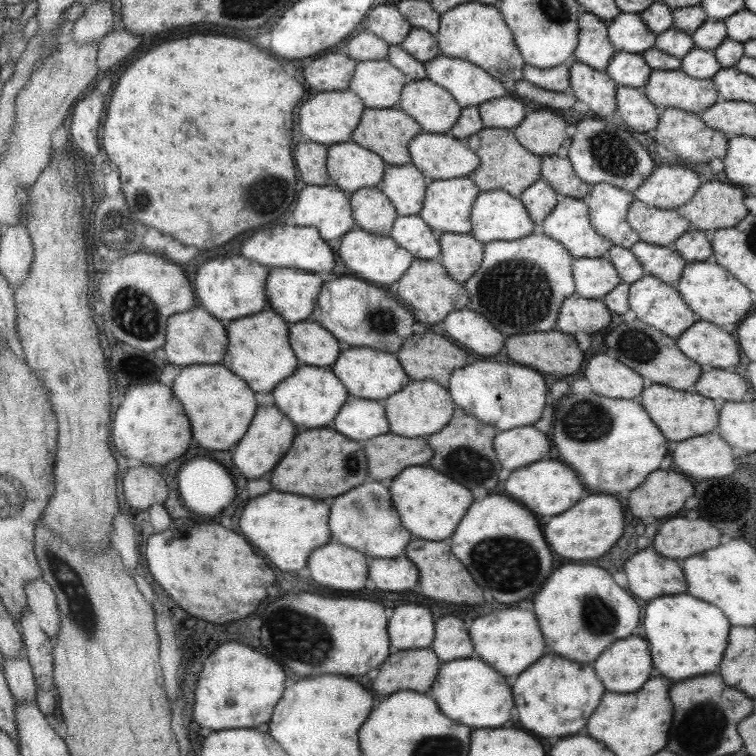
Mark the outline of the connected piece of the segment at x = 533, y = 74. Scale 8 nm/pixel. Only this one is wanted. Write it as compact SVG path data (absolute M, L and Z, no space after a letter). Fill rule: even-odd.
M569 57L566 63L554 68L536 68L525 64L522 69L523 79L531 84L551 90L553 92L562 92L567 96L572 95L571 85L569 82L569 68L573 62L573 57Z

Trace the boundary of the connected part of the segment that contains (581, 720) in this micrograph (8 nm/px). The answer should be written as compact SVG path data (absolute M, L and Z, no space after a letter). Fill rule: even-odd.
M555 654L541 656L533 666L521 672L515 678L511 690L517 708L517 720L525 730L529 728L543 738L577 734L585 726L587 718L591 716L605 692L591 666L557 658Z

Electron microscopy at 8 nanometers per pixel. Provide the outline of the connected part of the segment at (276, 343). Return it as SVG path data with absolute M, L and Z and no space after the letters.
M263 310L259 314L225 324L229 324L226 328L228 341L225 356L220 363L243 378L253 392L271 392L277 382L293 374L299 362L287 342L288 324L275 312Z

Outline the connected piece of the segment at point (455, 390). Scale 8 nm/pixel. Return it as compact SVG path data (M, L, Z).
M477 360L451 371L447 392L465 414L471 414L479 422L485 422L499 430L509 430L539 420L545 404L547 386L543 382L543 376L533 368Z

